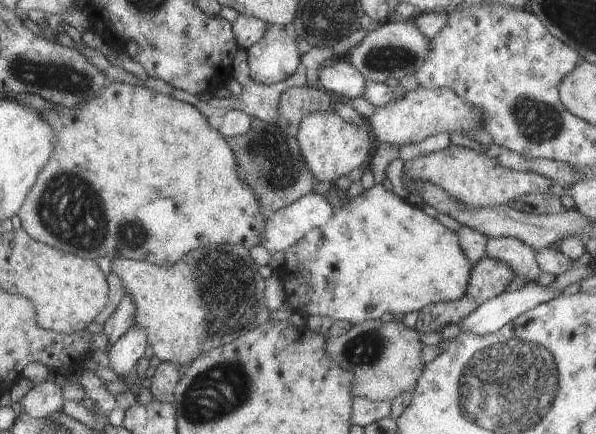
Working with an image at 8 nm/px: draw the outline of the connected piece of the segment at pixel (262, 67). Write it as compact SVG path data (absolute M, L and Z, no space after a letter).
M271 24L267 33L246 49L250 77L258 84L279 83L301 64L296 35L290 26Z

